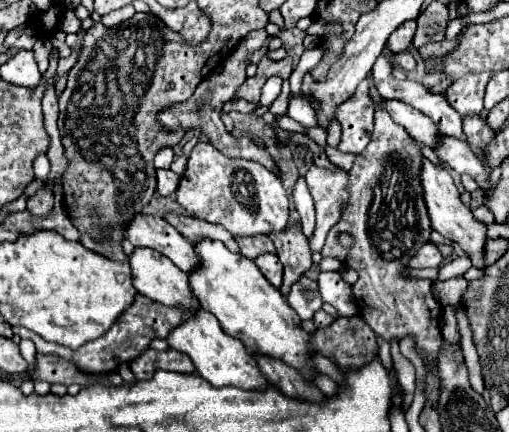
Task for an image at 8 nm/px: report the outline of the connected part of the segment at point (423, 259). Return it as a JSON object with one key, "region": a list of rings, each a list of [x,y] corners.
{"region":[[[427,242],[427,244],[421,246],[419,252],[407,262],[407,266],[409,266],[409,268],[437,268],[437,266],[441,264],[441,260],[443,260],[443,256],[441,256],[441,252],[437,250],[437,246],[431,244],[431,242]]]}

